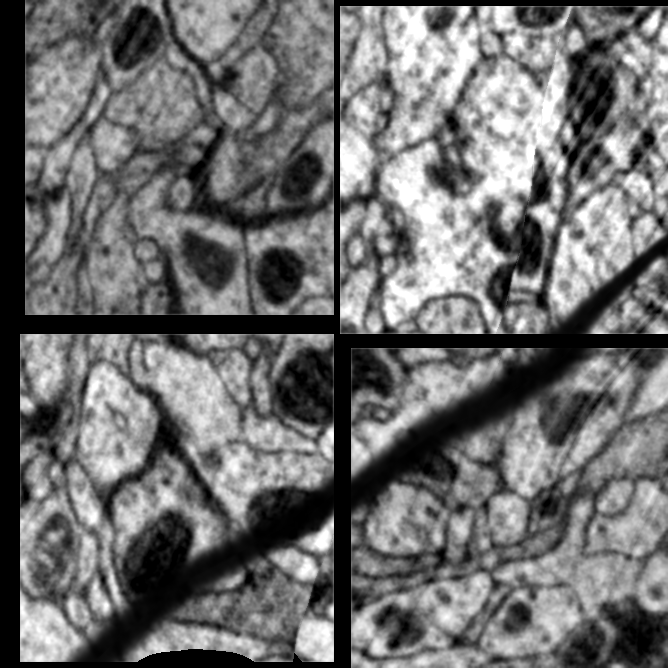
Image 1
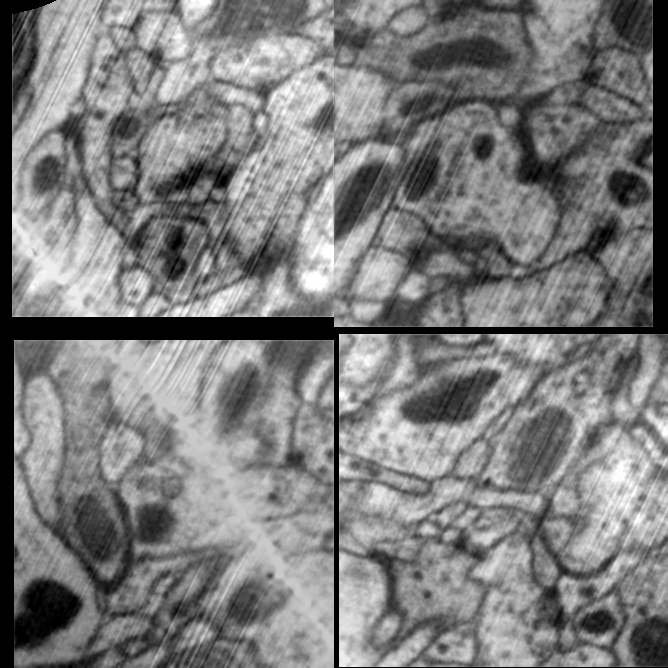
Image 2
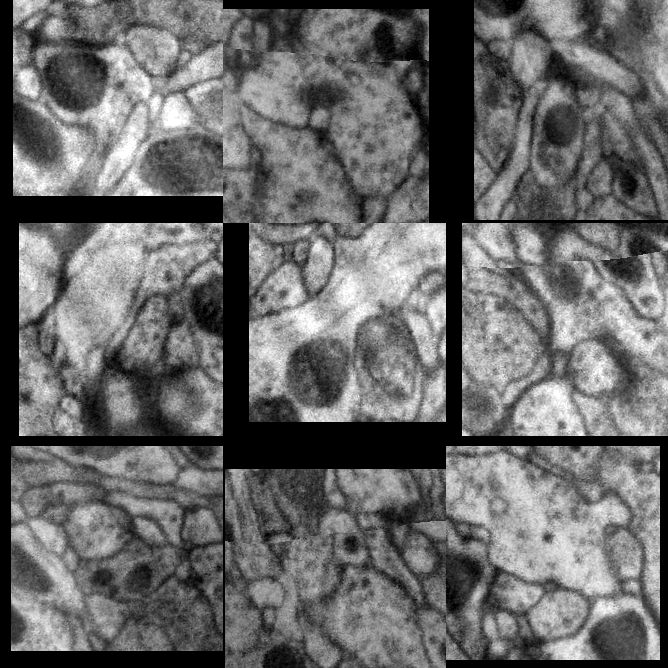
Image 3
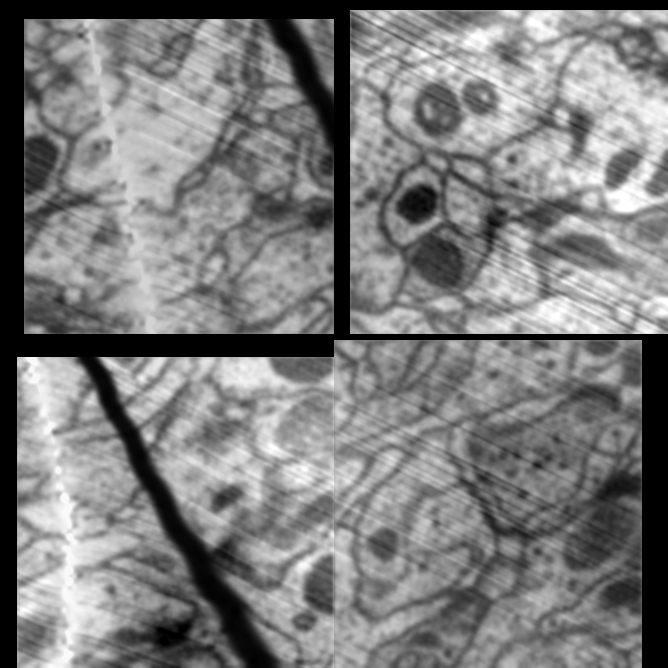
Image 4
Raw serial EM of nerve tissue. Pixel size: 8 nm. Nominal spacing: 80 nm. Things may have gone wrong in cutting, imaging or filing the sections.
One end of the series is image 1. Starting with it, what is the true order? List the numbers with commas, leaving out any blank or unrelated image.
1, 3, 4, 2

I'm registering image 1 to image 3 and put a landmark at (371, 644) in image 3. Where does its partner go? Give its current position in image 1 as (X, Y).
(48, 63)

